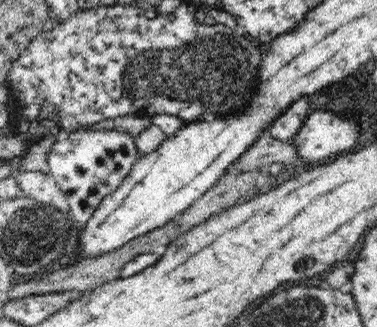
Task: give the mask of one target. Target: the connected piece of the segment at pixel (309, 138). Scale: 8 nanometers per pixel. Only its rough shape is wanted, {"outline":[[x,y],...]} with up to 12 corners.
{"outline":[[312,109],[290,141],[305,165],[351,149],[353,119]]}

